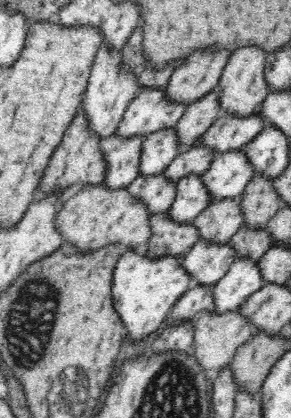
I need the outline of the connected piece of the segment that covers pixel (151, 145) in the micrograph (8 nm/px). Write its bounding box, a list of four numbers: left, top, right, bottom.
[139,128,179,177]

